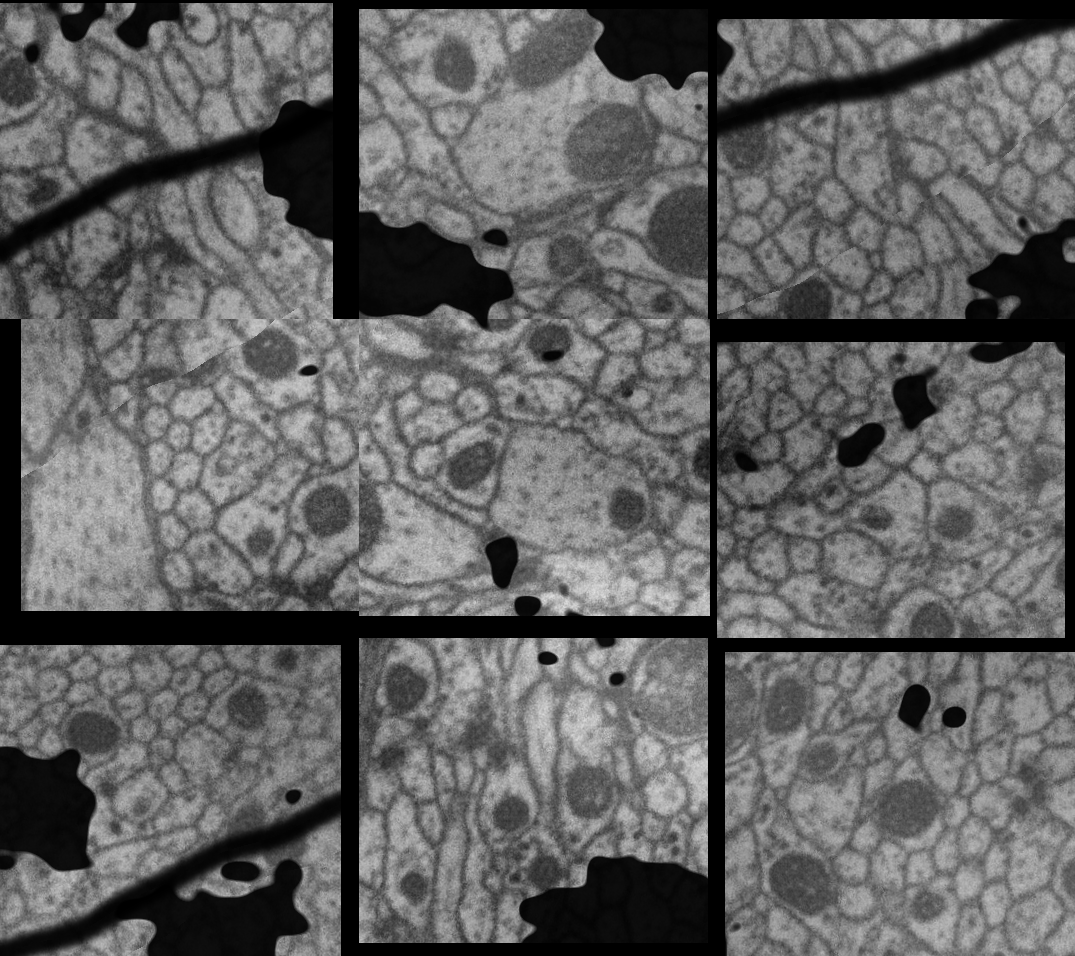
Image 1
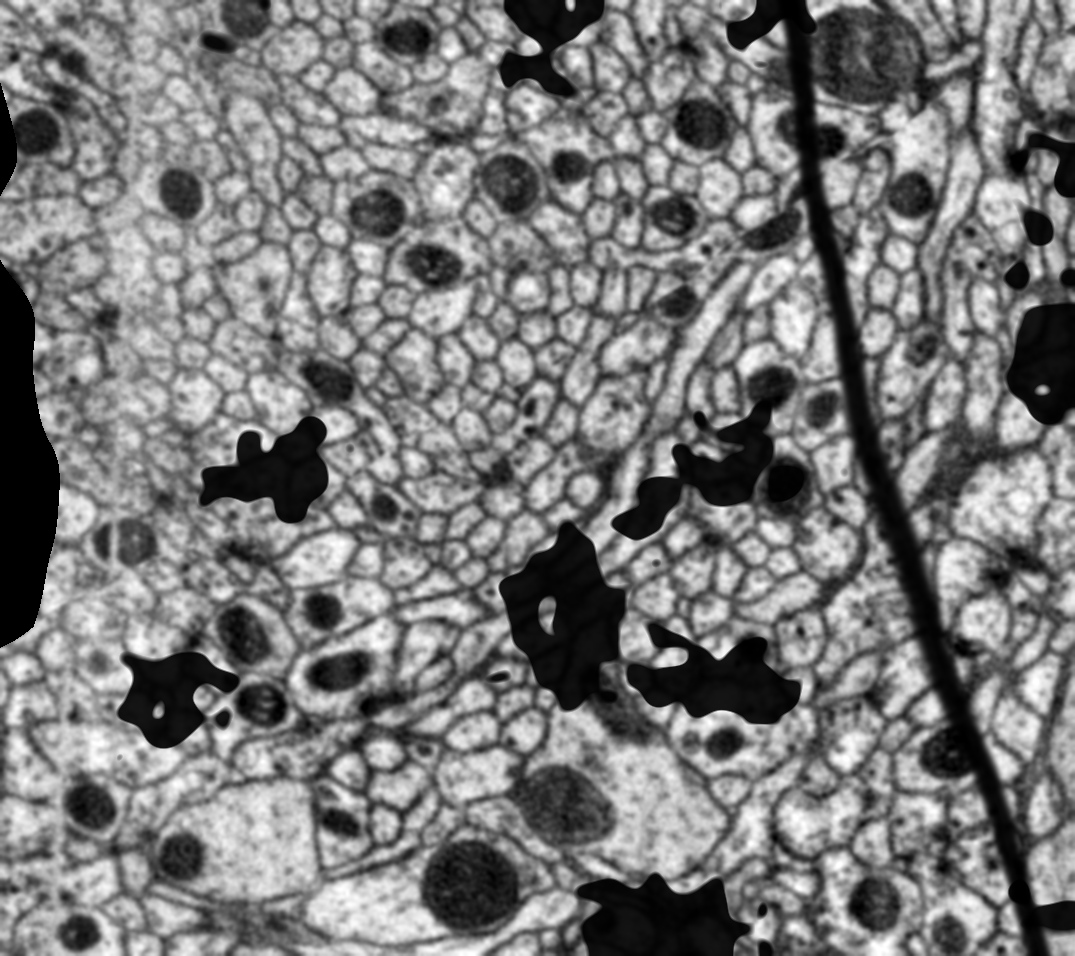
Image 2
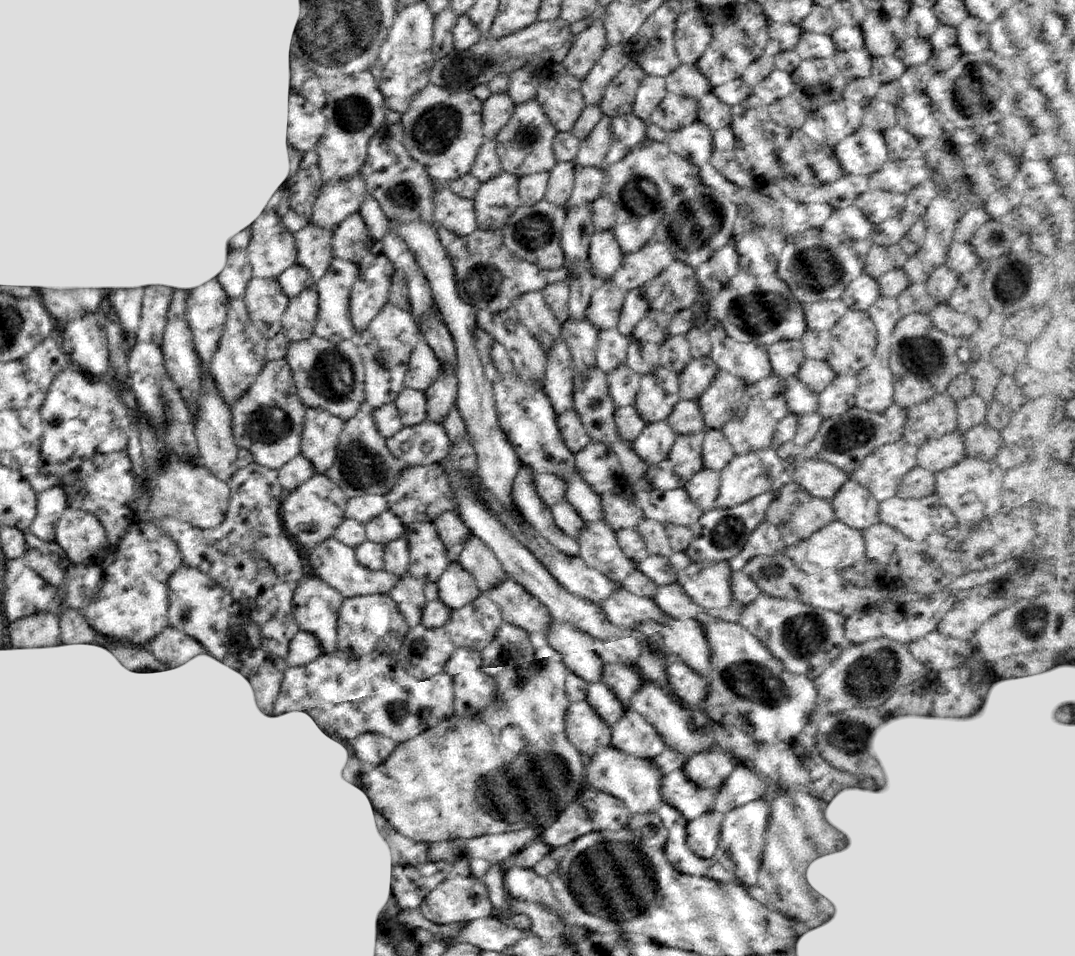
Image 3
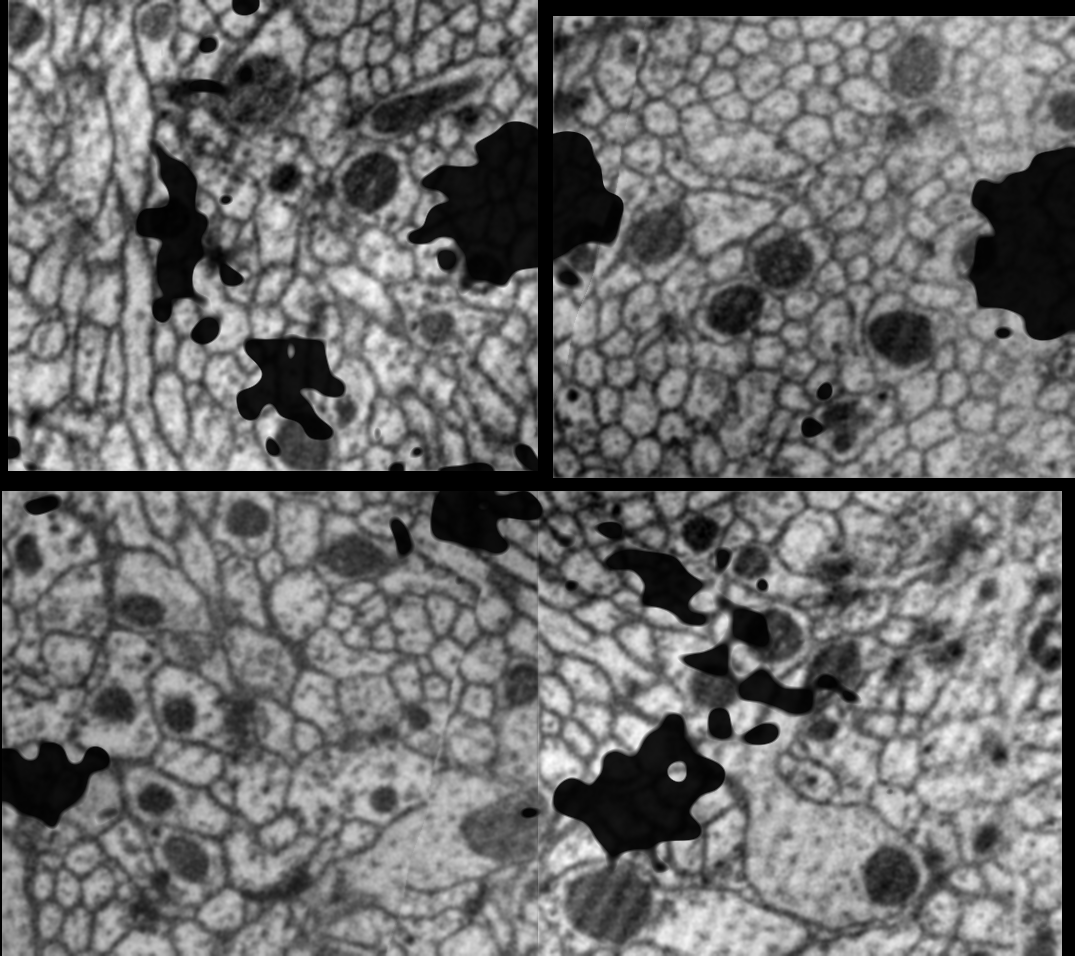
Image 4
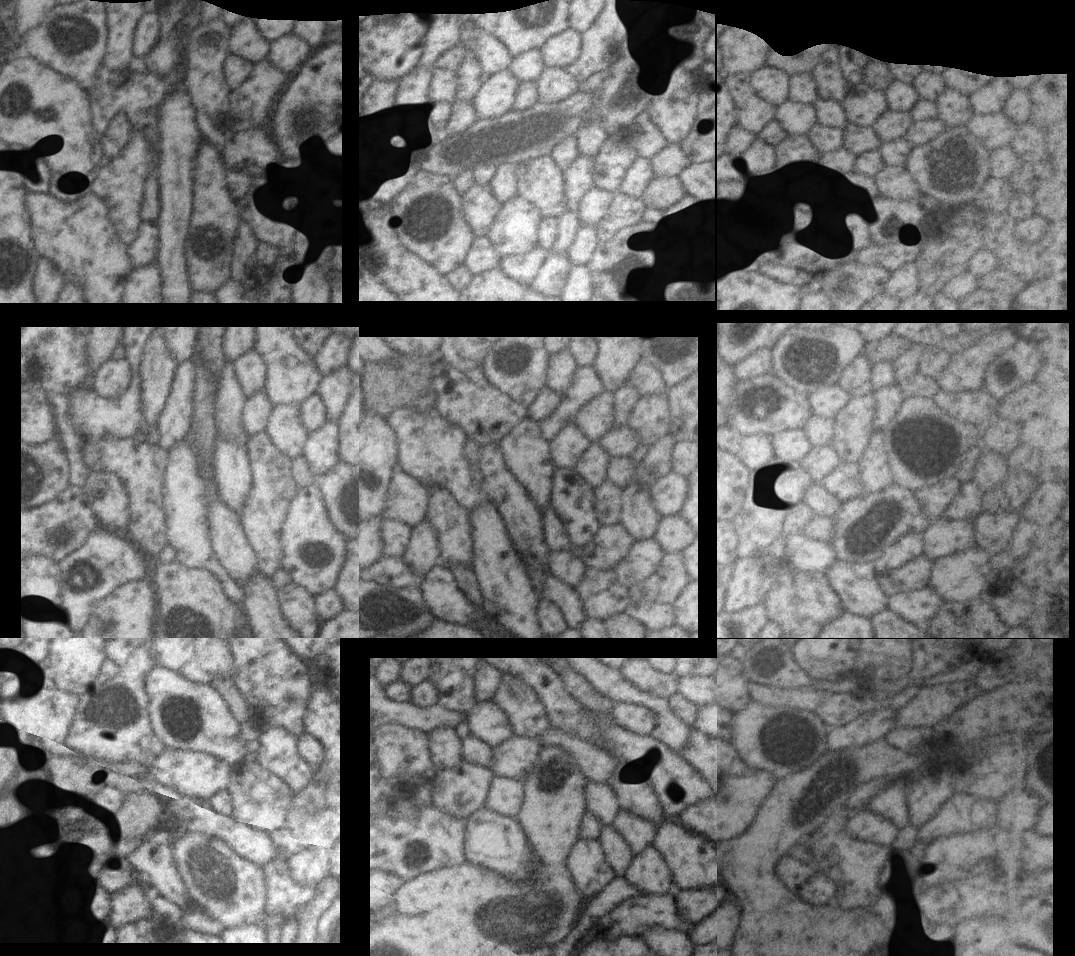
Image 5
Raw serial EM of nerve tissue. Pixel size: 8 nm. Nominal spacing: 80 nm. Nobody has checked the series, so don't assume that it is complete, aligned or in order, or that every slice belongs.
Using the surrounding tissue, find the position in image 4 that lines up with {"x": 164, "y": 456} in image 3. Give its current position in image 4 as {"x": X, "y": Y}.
{"x": 139, "y": 563}

